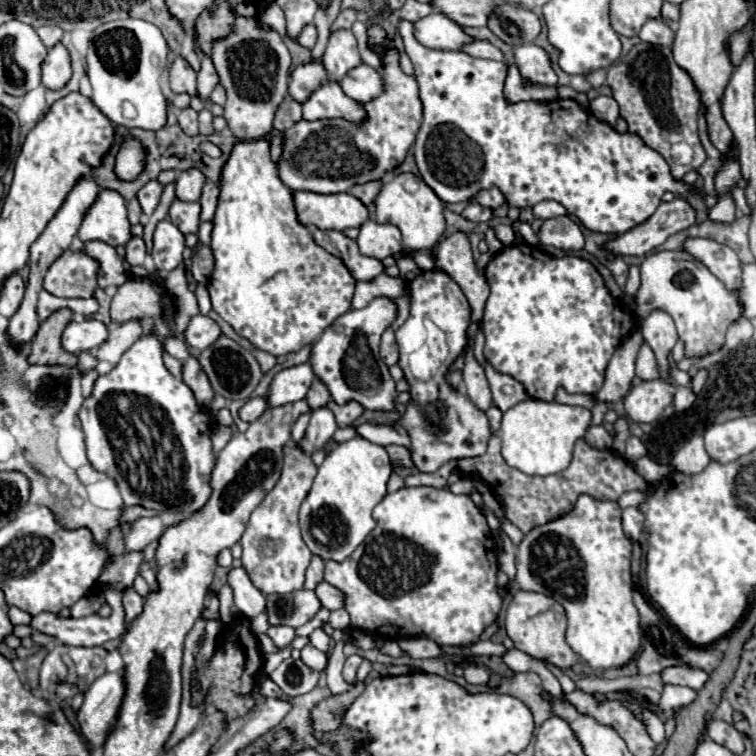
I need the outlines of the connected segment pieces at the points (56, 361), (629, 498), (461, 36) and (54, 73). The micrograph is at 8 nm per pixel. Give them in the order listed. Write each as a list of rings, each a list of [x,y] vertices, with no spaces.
[[[59,309],[51,313],[41,325],[39,331],[31,343],[31,353],[27,361],[31,365],[65,365],[65,367],[75,367],[77,357],[71,355],[61,347],[61,336],[71,321],[71,311],[69,309]]]
[[[631,491],[631,493],[623,495],[617,503],[619,503],[621,509],[625,509],[625,507],[635,507],[635,505],[639,505],[643,499],[647,499],[647,495],[643,495],[641,491]]]
[[[431,13],[415,21],[413,35],[423,47],[445,51],[459,49],[461,45],[473,41],[469,35],[463,33],[463,29],[457,23],[451,23],[451,19],[447,19],[443,13]]]
[[[57,43],[49,49],[43,65],[41,65],[41,83],[47,89],[61,89],[71,79],[71,61],[67,49]]]

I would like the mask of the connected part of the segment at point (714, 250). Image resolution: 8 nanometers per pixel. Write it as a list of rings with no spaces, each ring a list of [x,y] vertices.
[[[687,239],[685,251],[695,255],[703,265],[709,267],[713,275],[717,275],[729,291],[741,293],[743,281],[741,281],[741,261],[735,255],[735,251],[727,245],[715,243],[711,239]]]

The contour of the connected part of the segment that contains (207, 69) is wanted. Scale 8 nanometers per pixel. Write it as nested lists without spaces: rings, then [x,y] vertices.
[[[201,55],[201,71],[197,73],[197,81],[199,81],[197,93],[199,93],[199,97],[203,99],[203,103],[207,105],[213,87],[219,83],[219,77],[215,75],[215,69],[211,67],[211,59],[209,59],[209,57],[203,59],[203,55]]]

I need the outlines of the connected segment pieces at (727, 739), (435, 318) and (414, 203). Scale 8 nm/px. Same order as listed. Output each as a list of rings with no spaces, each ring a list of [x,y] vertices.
[[[711,719],[709,727],[707,727],[707,733],[709,733],[707,735],[709,739],[727,747],[735,755],[743,753],[743,735],[733,727],[733,723],[725,723],[721,719]]]
[[[439,269],[433,271],[421,271],[415,279],[407,281],[407,291],[411,297],[409,303],[409,317],[407,321],[397,329],[397,345],[399,345],[399,365],[405,371],[405,377],[411,383],[411,403],[407,411],[401,415],[399,423],[411,437],[411,459],[423,473],[433,473],[447,461],[467,459],[467,457],[481,457],[487,449],[487,439],[491,437],[489,421],[483,411],[479,411],[465,395],[455,395],[455,389],[445,381],[445,373],[449,371],[449,365],[457,359],[465,345],[465,333],[471,323],[471,305],[461,291],[461,287]]]
[[[399,173],[385,181],[383,191],[379,191],[375,199],[375,221],[395,225],[401,231],[403,247],[413,251],[431,251],[433,245],[439,243],[445,233],[441,199],[421,177],[413,173]]]

